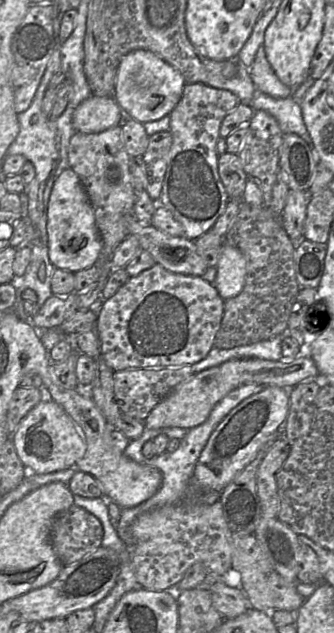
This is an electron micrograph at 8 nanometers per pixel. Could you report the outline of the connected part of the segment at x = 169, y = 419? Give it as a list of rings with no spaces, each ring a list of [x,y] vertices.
[[[308,353],[295,358],[282,358],[270,361],[256,358],[232,359],[219,366],[195,373],[186,381],[177,385],[149,413],[144,426],[148,429],[179,427],[191,429],[207,420],[214,406],[232,390],[247,384],[277,386],[290,389],[307,378],[318,377],[318,369]]]

